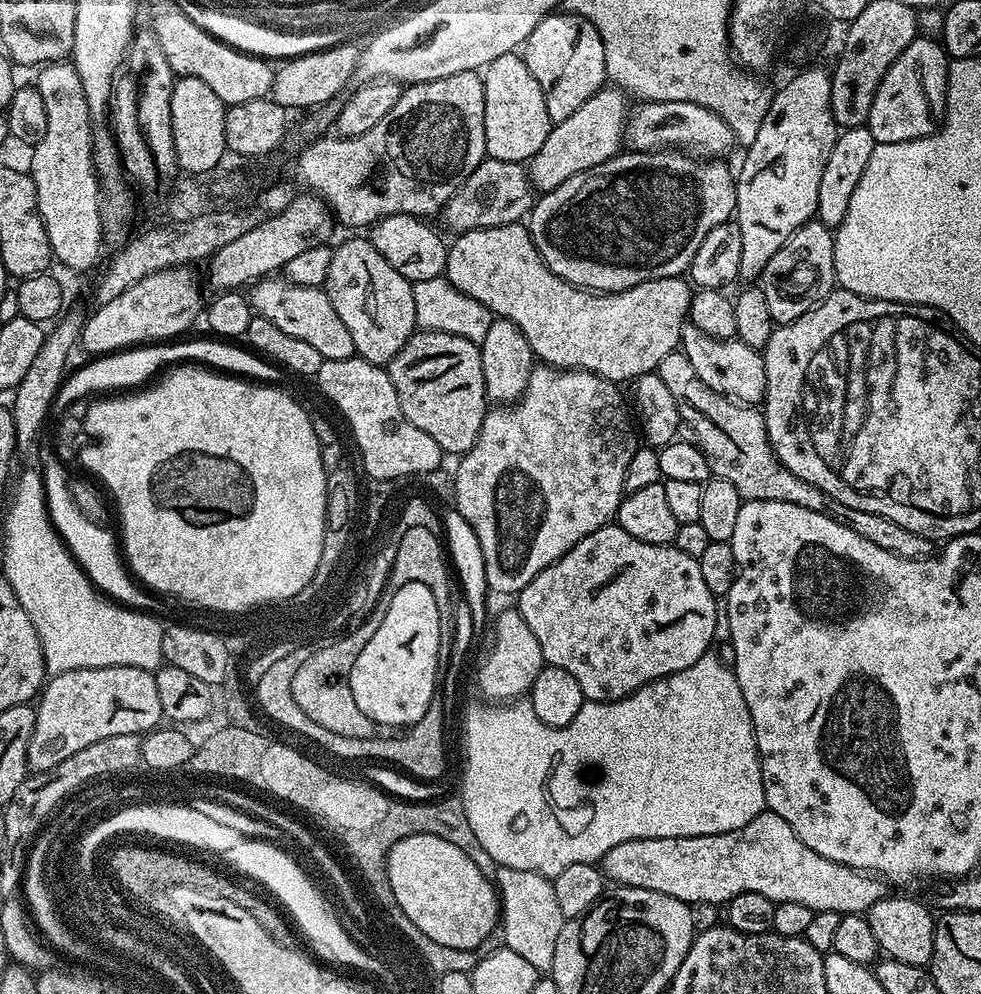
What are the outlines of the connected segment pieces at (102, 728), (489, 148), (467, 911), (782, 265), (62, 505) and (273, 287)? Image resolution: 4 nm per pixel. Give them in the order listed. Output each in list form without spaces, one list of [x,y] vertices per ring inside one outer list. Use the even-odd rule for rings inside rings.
[[[110,666],[109,668],[83,668],[69,672],[57,672],[45,683],[39,693],[36,709],[36,725],[28,747],[28,767],[32,772],[45,772],[58,762],[66,762],[70,754],[86,750],[102,738],[111,738],[114,734],[134,734],[140,736],[152,731],[161,723],[164,711],[158,698],[156,677],[141,668]]]
[[[516,52],[494,58],[482,75],[486,153],[493,160],[524,164],[542,150],[542,142],[546,142],[553,125],[546,110],[546,98],[542,98],[542,86],[538,86],[534,74],[530,74],[523,55]]]
[[[414,834],[410,838],[402,838],[388,851],[387,866],[392,900],[400,900],[395,906],[399,914],[404,915],[426,939],[432,940],[433,945],[473,951],[490,933],[497,931],[501,906],[493,881],[484,876],[482,870],[466,858],[466,854],[462,854],[458,846],[446,842],[446,838],[438,838],[434,834]]]
[[[808,220],[766,262],[766,270],[758,277],[759,287],[766,294],[766,306],[770,310],[773,325],[792,324],[806,314],[815,304],[821,304],[837,287],[834,270],[833,229],[827,228],[821,220]]]
[[[59,455],[44,456],[43,460],[38,462],[40,468],[48,464],[48,474],[44,477],[44,497],[48,503],[48,517],[51,518],[56,533],[68,547],[68,551],[76,559],[77,564],[83,568],[89,580],[101,592],[107,594],[113,601],[133,610],[151,609],[152,600],[147,596],[149,593],[130,575],[129,569],[122,559],[117,537],[115,540],[106,529],[100,528],[104,526],[87,517],[76,503],[69,488],[70,477],[68,478],[64,473],[62,460]]]
[[[265,278],[251,285],[250,303],[255,315],[270,318],[270,322],[274,322],[274,326],[280,327],[285,334],[302,338],[302,342],[314,346],[325,360],[350,360],[356,356],[354,338],[350,338],[350,330],[346,330],[334,306],[330,306],[330,298],[323,287],[298,286],[284,278]]]

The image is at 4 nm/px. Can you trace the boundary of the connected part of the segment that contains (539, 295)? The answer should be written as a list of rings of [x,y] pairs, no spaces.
[[[517,222],[515,224],[507,224],[506,226],[494,226],[493,228],[479,228],[469,232],[461,232],[455,239],[456,241],[451,241],[448,248],[448,261],[445,263],[444,268],[448,280],[462,294],[469,295],[470,298],[482,302],[483,306],[488,307],[492,311],[493,317],[514,322],[514,326],[518,326],[518,330],[522,330],[522,334],[526,334],[526,342],[530,342],[530,350],[533,357],[545,365],[554,368],[578,368],[586,372],[593,372],[613,382],[621,382],[620,380],[631,382],[637,376],[647,372],[656,372],[660,367],[662,358],[666,358],[666,354],[675,352],[680,348],[680,332],[684,329],[685,323],[688,320],[688,307],[692,301],[692,293],[694,291],[693,285],[683,275],[638,282],[638,286],[630,286],[621,292],[590,292],[587,288],[576,288],[570,282],[558,278],[558,274],[554,274],[548,269],[546,262],[540,257],[538,250],[534,246],[532,235],[529,234],[527,227],[523,223]]]

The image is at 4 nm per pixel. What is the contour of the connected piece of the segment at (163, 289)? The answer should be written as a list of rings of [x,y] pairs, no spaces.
[[[188,266],[162,269],[161,272],[150,274],[140,282],[135,282],[134,286],[123,291],[118,298],[99,305],[95,309],[97,312],[89,320],[83,321],[79,347],[85,348],[93,357],[99,357],[120,349],[179,337],[179,332],[186,331],[202,316],[202,280],[191,270],[193,269]]]

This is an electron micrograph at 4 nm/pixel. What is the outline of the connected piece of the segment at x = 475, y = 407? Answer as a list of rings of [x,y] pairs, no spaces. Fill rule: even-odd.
[[[417,330],[386,371],[394,382],[402,414],[418,430],[426,430],[438,442],[441,453],[453,452],[453,457],[459,458],[472,449],[486,411],[479,343],[458,334]]]

